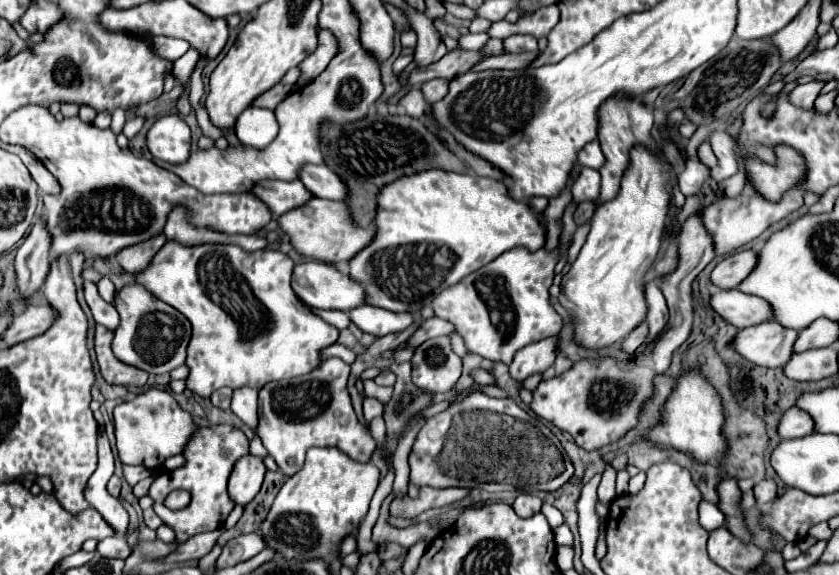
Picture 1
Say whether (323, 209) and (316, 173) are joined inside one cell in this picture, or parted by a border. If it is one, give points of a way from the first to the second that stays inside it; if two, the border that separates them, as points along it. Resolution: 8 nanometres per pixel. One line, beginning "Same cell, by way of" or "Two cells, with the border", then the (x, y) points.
Two cells, with the border (314, 197), (344, 203)

